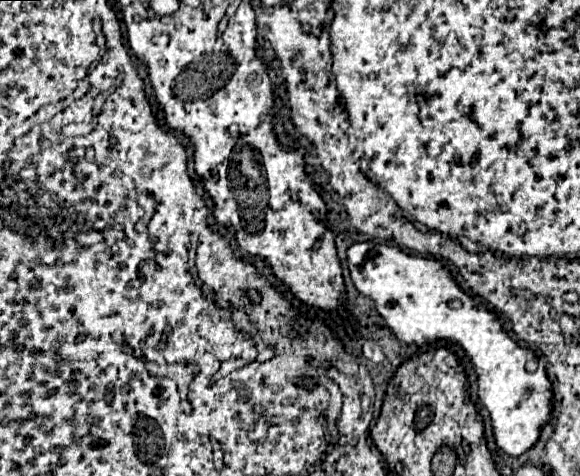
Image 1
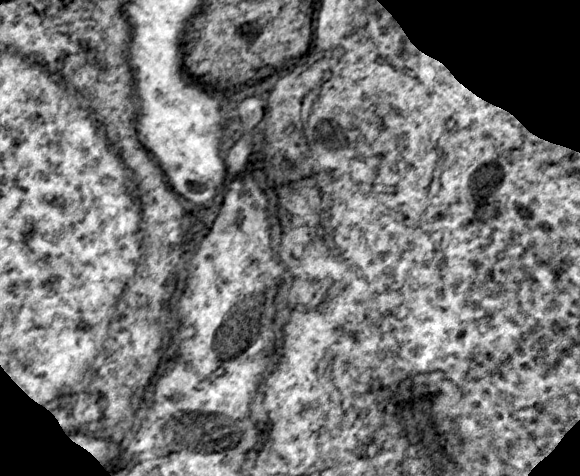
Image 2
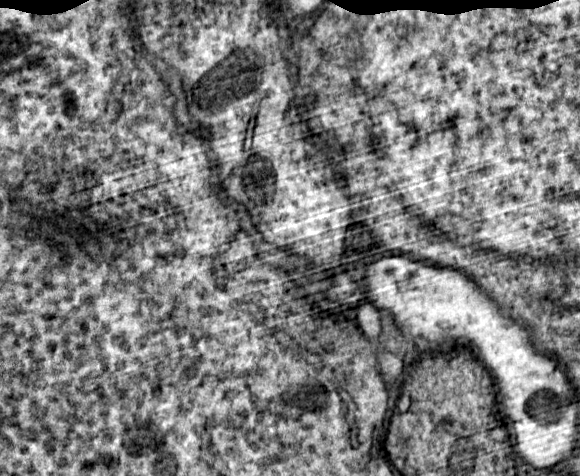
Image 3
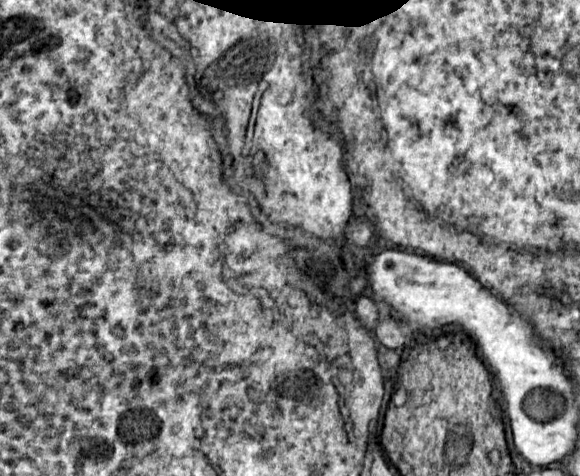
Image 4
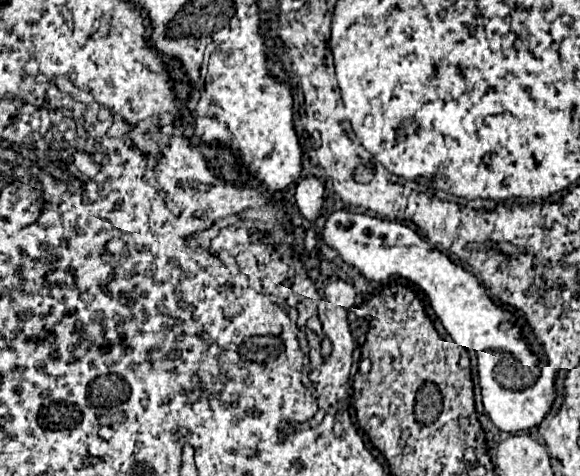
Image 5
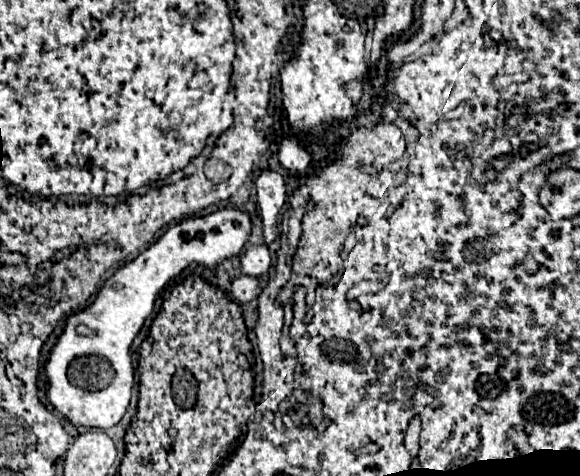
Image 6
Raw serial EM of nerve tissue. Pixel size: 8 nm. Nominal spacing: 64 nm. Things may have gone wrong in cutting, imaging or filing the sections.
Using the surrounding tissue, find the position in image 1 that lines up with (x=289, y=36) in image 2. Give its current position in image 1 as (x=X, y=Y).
(x=392, y=431)

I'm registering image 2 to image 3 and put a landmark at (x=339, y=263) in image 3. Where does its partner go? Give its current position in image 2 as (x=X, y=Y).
(x=224, y=222)

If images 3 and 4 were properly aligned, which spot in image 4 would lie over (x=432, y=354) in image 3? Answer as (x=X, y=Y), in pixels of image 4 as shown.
(x=429, y=349)

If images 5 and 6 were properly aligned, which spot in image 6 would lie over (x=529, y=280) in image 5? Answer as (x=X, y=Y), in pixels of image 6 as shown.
(x=56, y=286)

